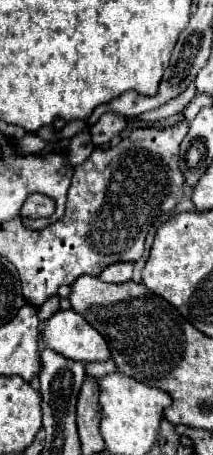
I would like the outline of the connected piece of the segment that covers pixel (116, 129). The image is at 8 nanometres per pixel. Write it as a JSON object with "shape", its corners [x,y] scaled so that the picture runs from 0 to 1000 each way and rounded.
{"shape":[[[498,248],[460,262],[460,270],[441,270],[423,279],[423,297],[432,297],[432,310],[451,319],[488,319],[507,314],[526,301],[563,297],[592,279],[592,262],[582,253],[545,253],[545,248]]]}

